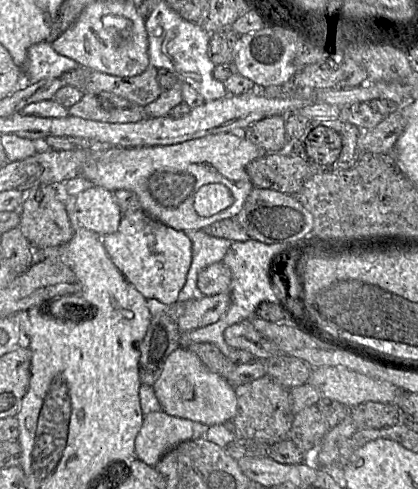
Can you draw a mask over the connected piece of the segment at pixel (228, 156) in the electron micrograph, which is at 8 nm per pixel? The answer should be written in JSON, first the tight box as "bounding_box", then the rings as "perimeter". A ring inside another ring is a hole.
{"bounding_box":[80,133,267,231],"perimeter":[[[219,133],[208,135],[173,145],[154,147],[112,147],[89,152],[89,160],[83,165],[80,175],[93,185],[110,192],[129,190],[136,194],[140,209],[151,218],[178,231],[203,230],[205,227],[227,218],[235,218],[254,186],[246,172],[246,166],[267,152],[245,139],[241,133]],[[210,183],[227,186],[233,195],[233,204],[224,211],[210,217],[199,216],[193,207],[194,196],[198,189]]]}

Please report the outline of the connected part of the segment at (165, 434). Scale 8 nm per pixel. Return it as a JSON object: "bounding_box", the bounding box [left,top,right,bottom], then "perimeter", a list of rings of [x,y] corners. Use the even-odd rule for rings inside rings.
{"bounding_box":[135,411,208,466],"perimeter":[[[164,411],[144,416],[143,425],[135,439],[136,457],[155,466],[174,446],[191,439],[204,438],[208,426]]]}

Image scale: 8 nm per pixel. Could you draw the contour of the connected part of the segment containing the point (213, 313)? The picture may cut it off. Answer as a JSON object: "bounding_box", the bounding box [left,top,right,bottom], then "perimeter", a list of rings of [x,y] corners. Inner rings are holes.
{"bounding_box":[148,292,231,332],"perimeter":[[[229,292],[212,296],[201,295],[186,301],[176,301],[165,305],[155,299],[148,304],[155,310],[164,310],[177,323],[181,332],[207,326],[219,320],[231,303]]]}

